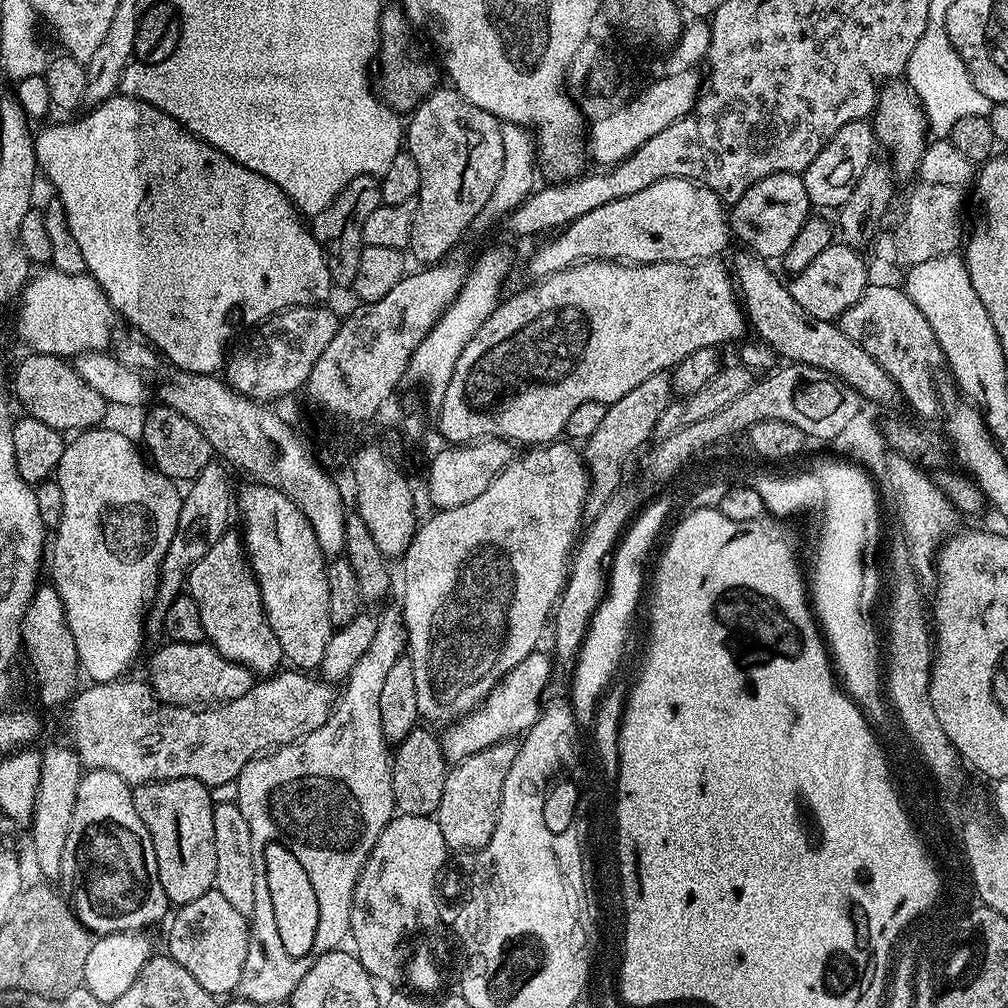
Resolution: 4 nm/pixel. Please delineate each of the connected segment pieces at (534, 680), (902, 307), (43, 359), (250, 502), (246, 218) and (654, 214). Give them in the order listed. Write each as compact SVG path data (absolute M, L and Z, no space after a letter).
M543 650L529 654L518 667L500 679L496 689L480 707L468 713L463 720L447 725L439 733L444 759L449 762L465 760L470 754L478 754L478 750L486 750L486 746L494 746L500 740L517 737L527 732L530 726L534 726L534 722L540 717L544 692L554 676L554 660L549 653L548 656Z
M869 283L862 298L840 315L838 323L850 342L858 342L858 346L862 346L862 350L866 350L866 354L870 354L870 358L874 358L874 362L894 378L903 403L908 403L921 416L921 421L932 422L928 420L945 415L946 407L940 397L944 376L946 380L944 352L930 322L926 322L922 310L914 306L903 287Z
M41 352L28 354L28 357L16 368L16 377L10 380L17 405L24 407L27 415L54 426L54 430L65 434L79 434L86 428L94 428L105 423L104 415L110 411L107 400L98 394L98 390L77 374L75 367L67 359L58 356L47 356Z
M248 482L238 492L238 512L244 515L242 539L248 562L262 594L264 612L268 615L270 630L274 630L279 644L282 645L285 661L296 670L316 670L322 662L326 642L330 642L334 626L330 622L330 590L328 589L328 569L324 551L318 546L310 522L302 510L284 492L269 484Z
M123 94L112 96L106 102L88 110L85 116L79 116L72 118L77 120L72 120L69 124L52 124L40 133L35 133L39 171L43 175L45 172L56 187L55 195L64 207L70 234L74 234L74 242L78 242L78 247L82 250L87 275L93 276L98 286L102 286L112 309L123 319L125 316L141 332L137 333L155 348L167 363L168 360L172 363L169 365L173 369L201 374L215 373L215 368L220 363L220 367L225 363L226 353L229 351L228 339L235 332L248 327L251 329L285 308L301 308L307 304L320 306L327 301L324 299L334 291L332 275L328 269L328 257L324 255L320 243L312 237L309 225L302 219L292 199L281 188L274 186L270 178L245 172L243 166L234 162L234 158L222 156L217 148L208 147L207 142L198 139L194 133L187 132L170 114Z
M677 176L662 178L646 190L638 190L638 194L630 194L626 198L618 198L614 202L606 202L606 206L598 206L598 210L590 210L590 214L582 214L573 224L557 231L532 256L528 268L533 277L543 278L573 268L585 260L614 260L625 264L687 264L698 260L711 260L719 257L720 251L733 239L730 212L725 201L720 199L714 190L705 188L695 180L683 180Z

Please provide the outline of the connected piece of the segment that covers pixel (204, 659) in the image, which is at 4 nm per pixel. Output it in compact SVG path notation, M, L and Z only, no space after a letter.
M171 642L165 643L165 648L160 648L152 656L152 677L150 677L150 683L152 691L156 693L160 699L165 700L167 704L182 704L185 706L215 706L226 700L233 700L234 698L242 698L242 694L246 694L246 690L250 690L254 683L254 673L250 671L246 666L236 664L232 660L227 660L218 649L213 648L211 644L207 642L201 642L199 644L173 644Z

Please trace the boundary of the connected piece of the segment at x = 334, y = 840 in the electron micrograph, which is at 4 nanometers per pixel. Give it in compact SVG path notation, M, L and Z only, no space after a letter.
M399 607L388 608L384 613L379 613L378 630L374 630L374 642L370 642L370 650L358 658L358 666L348 676L343 685L344 696L339 697L338 703L333 707L332 713L328 715L328 721L314 734L306 734L300 740L295 740L293 744L286 744L283 748L261 754L256 759L249 762L240 776L235 780L237 784L237 798L235 803L246 814L246 822L250 826L250 846L254 846L254 910L250 917L250 931L248 933L248 949L246 950L246 966L242 966L242 978L238 982L236 992L239 999L258 1002L262 1006L268 1004L280 1004L289 999L293 990L306 978L306 970L322 958L322 954L335 952L345 943L349 935L350 910L352 909L352 899L354 898L354 888L358 882L358 874L370 854L374 850L374 842L378 842L378 834L394 815L396 803L392 793L392 765L390 763L390 745L382 734L382 714L378 714L378 698L382 695L382 682L386 682L386 674L390 671L390 666L398 662L398 658L405 655L408 643L408 631L404 628L404 614Z

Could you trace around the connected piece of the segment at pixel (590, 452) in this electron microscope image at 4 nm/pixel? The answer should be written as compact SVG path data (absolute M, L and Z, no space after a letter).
M659 372L650 374L650 378L646 378L646 382L641 382L639 386L634 386L634 390L630 390L630 394L622 394L622 398L618 398L618 402L608 405L598 430L594 430L594 434L590 434L590 438L582 448L584 462L588 465L590 481L586 505L589 517L596 517L606 506L608 499L616 492L621 491L620 479L624 476L624 463L640 447L643 449L653 439L658 426L658 418L662 418L662 410L666 410L666 406L673 396L674 385L669 373Z

